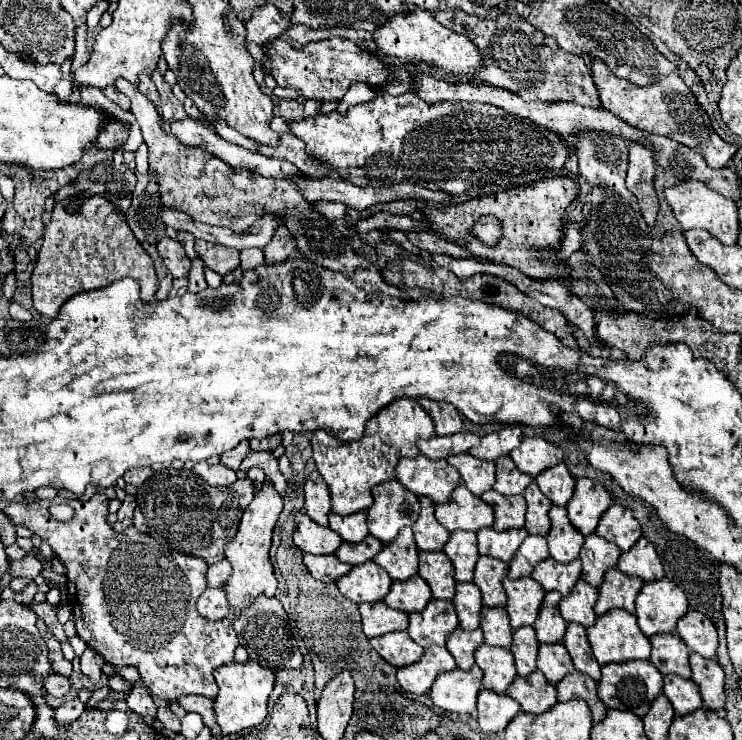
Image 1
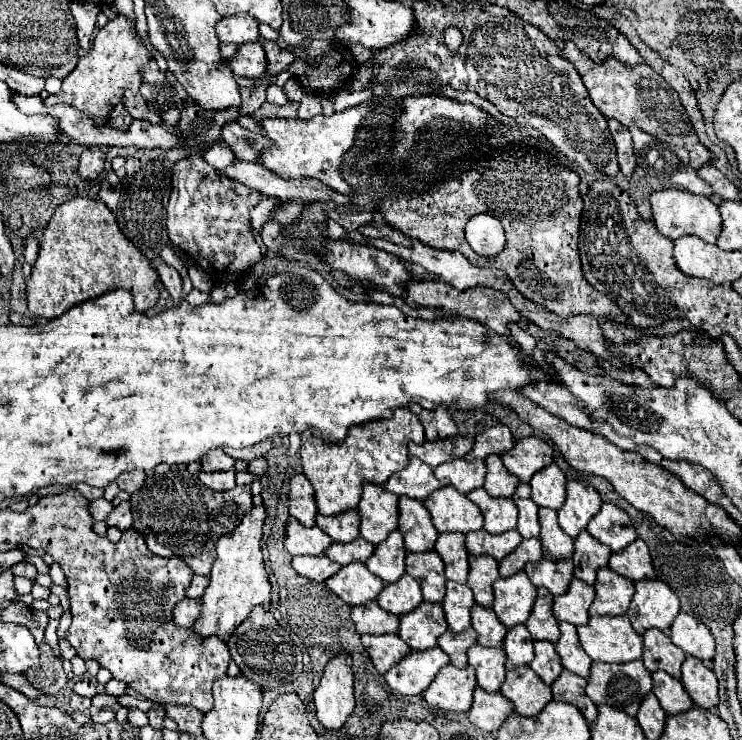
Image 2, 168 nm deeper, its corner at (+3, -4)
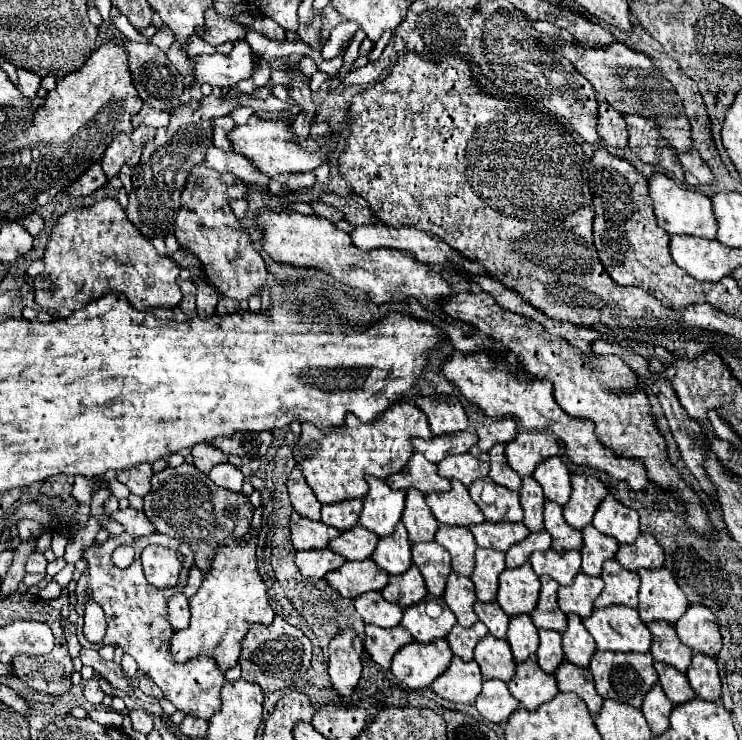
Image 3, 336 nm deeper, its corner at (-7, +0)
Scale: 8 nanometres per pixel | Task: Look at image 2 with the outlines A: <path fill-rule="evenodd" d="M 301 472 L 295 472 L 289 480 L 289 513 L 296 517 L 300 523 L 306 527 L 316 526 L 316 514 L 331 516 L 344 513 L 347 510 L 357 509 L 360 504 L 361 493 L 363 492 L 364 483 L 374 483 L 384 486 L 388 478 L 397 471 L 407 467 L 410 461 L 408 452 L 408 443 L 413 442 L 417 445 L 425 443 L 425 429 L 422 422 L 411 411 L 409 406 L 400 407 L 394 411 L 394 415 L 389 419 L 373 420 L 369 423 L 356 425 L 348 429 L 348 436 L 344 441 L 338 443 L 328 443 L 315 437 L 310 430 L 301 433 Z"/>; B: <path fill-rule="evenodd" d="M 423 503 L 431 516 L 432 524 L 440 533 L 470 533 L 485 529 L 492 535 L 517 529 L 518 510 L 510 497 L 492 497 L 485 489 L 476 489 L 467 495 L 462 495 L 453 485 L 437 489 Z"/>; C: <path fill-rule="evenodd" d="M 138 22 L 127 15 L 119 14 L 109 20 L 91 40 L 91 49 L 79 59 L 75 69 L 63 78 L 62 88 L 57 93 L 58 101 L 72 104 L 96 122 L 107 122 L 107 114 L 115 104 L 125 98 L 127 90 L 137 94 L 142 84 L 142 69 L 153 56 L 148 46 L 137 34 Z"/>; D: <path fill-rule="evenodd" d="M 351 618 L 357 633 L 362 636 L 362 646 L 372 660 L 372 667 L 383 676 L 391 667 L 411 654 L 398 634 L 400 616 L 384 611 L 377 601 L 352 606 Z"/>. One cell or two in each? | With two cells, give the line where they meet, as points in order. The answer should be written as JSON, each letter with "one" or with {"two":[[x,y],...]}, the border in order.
{"A":{"two":[[302,471],[312,486],[316,508],[319,511]]},"B":{"two":[[467,498],[475,504],[483,516],[483,528]]},"C":"one","D":{"two":[[396,634],[364,633],[360,635]]}}

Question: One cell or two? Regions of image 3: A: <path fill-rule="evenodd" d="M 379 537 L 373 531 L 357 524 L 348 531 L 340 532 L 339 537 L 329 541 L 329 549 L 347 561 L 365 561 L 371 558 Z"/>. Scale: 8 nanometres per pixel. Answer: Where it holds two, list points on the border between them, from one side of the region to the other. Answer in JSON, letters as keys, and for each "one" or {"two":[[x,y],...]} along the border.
{"A":"one"}

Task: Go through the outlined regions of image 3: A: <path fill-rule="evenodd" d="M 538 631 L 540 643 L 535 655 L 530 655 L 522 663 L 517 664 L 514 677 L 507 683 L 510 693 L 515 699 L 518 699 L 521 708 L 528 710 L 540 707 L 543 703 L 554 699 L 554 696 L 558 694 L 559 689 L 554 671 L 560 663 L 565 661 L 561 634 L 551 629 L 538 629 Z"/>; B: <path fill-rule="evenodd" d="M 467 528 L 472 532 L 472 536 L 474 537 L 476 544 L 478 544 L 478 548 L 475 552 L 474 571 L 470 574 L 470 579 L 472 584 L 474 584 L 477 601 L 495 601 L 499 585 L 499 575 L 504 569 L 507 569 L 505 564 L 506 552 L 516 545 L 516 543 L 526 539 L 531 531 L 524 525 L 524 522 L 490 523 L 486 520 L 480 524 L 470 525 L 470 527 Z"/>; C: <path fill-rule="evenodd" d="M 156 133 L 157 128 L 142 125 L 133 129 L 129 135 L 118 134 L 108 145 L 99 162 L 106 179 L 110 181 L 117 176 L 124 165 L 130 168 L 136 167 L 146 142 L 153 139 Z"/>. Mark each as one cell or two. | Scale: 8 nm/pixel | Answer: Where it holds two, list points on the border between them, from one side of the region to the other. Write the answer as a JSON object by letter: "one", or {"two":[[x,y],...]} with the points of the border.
{"A":{"two":[[535,653],[537,664],[546,672],[553,674]]},"B":{"two":[[478,548],[497,549],[504,554]]},"C":"one"}

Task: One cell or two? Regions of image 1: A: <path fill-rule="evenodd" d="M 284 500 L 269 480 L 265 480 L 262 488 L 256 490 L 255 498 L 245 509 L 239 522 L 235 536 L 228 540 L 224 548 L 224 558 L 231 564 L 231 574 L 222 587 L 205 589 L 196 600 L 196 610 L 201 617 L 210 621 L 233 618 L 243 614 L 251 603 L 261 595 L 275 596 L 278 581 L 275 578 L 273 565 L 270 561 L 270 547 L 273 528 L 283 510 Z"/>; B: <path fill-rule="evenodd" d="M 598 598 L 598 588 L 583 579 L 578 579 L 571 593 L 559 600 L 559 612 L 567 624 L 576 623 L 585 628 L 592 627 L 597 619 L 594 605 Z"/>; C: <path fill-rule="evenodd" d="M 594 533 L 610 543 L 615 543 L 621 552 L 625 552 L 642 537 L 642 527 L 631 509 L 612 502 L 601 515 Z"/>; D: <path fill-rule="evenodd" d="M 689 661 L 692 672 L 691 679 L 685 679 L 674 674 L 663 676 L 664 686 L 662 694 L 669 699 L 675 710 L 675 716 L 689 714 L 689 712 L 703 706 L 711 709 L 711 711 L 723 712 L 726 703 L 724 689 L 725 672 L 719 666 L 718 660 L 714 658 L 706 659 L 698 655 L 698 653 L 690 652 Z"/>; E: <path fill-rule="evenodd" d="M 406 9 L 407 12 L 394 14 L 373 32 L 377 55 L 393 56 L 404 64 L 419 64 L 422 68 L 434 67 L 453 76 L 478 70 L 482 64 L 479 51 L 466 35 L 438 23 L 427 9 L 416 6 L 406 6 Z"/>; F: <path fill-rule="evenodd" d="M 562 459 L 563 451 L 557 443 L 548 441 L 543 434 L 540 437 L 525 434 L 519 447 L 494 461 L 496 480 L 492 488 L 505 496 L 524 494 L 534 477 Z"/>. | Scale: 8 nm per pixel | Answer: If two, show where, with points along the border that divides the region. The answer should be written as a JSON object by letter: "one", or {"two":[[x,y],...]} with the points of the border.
{"A":{"two":[[222,586],[228,608],[233,616]]},"B":"one","C":"one","D":{"two":[[691,679],[698,688],[704,705]]},"E":"one","F":{"two":[[508,454],[514,465],[521,472],[533,477]]}}

